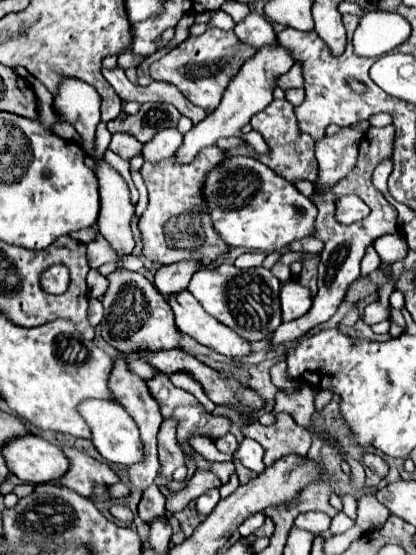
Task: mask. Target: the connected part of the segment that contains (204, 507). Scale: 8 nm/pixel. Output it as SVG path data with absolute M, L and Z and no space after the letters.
M213 488L213 490L209 490L209 492L205 492L205 494L199 496L199 500L197 500L197 510L199 510L201 514L209 516L209 514L213 512L213 508L217 506L217 502L219 502L219 490Z

